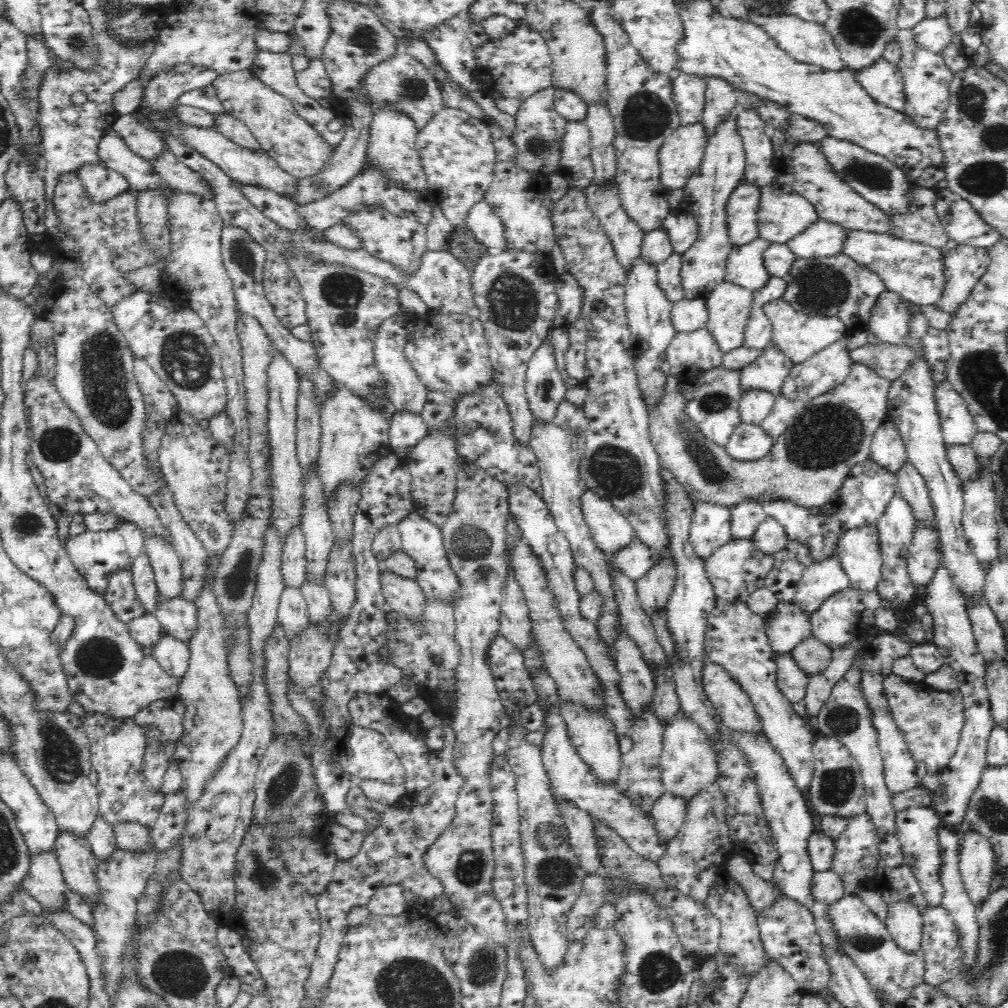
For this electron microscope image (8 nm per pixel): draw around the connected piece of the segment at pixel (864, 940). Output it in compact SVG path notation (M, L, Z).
M846 894L840 902L828 908L828 915L834 923L838 943L842 952L862 969L871 986L885 994L892 1006L899 1006L910 996L912 988L925 982L924 953L908 952L892 939L887 925L864 904L857 894Z

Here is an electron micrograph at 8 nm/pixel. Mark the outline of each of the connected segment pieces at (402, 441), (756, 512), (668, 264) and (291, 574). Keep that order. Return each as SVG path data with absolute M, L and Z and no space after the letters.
M391 409L389 447L396 450L416 447L430 432L429 419L412 411Z
M748 499L731 507L732 538L753 539L758 526L768 518L763 504Z
M672 252L666 260L657 265L659 287L664 291L668 300L678 302L685 298L681 279L682 254Z
M300 522L287 533L281 556L285 586L301 588L307 576L306 538Z

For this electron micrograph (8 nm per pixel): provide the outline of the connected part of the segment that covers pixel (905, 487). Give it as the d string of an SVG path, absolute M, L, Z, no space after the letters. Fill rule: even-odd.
M908 462L896 476L898 478L897 488L910 503L915 518L920 522L925 520L930 525L936 524L928 487L926 487L924 478L918 473L918 470Z

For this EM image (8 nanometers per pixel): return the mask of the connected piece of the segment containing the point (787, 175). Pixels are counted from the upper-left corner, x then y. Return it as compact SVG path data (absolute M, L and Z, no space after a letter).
M737 91L736 102L738 108L756 111L764 120L765 133L772 139L774 147L773 165L778 172L777 183L792 188L792 191L810 201L820 219L841 224L850 231L874 231L878 234L892 235L893 217L856 193L854 188L832 170L832 165L822 150L821 141L800 142L787 133L790 114L788 107L746 91Z

